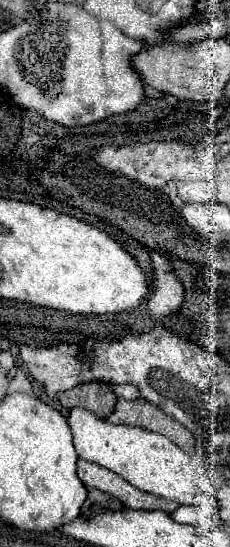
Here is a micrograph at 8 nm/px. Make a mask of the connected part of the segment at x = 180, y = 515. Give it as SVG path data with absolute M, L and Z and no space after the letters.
M178 506L172 512L172 518L180 524L196 524L196 510L192 506Z

